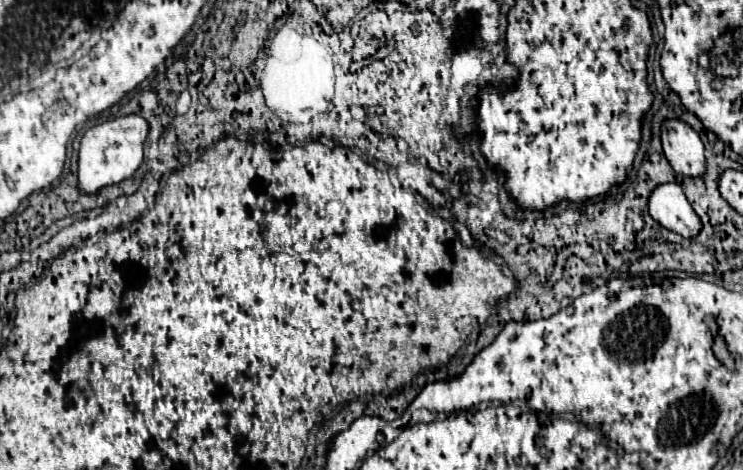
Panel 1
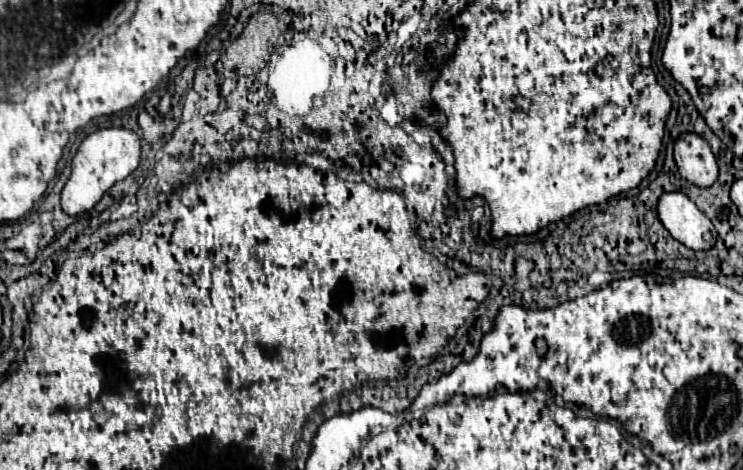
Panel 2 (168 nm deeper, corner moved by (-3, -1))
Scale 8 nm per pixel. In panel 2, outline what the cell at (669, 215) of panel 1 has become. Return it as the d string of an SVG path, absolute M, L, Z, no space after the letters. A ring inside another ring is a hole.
M666 192L658 202L658 218L664 228L690 250L710 250L718 232L710 218L682 192Z

